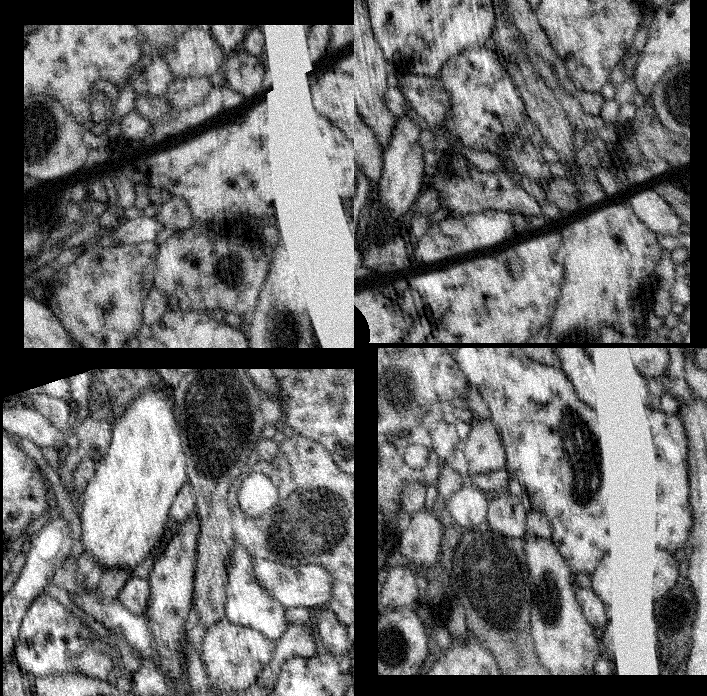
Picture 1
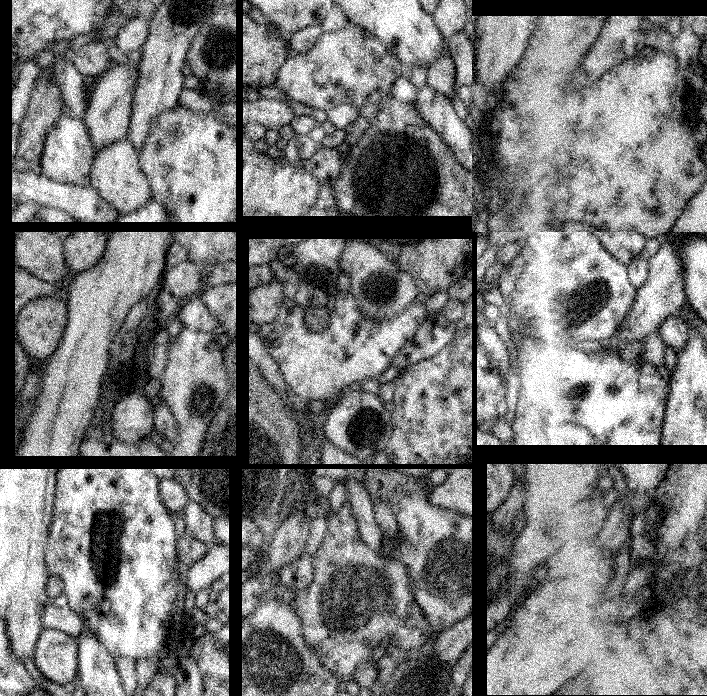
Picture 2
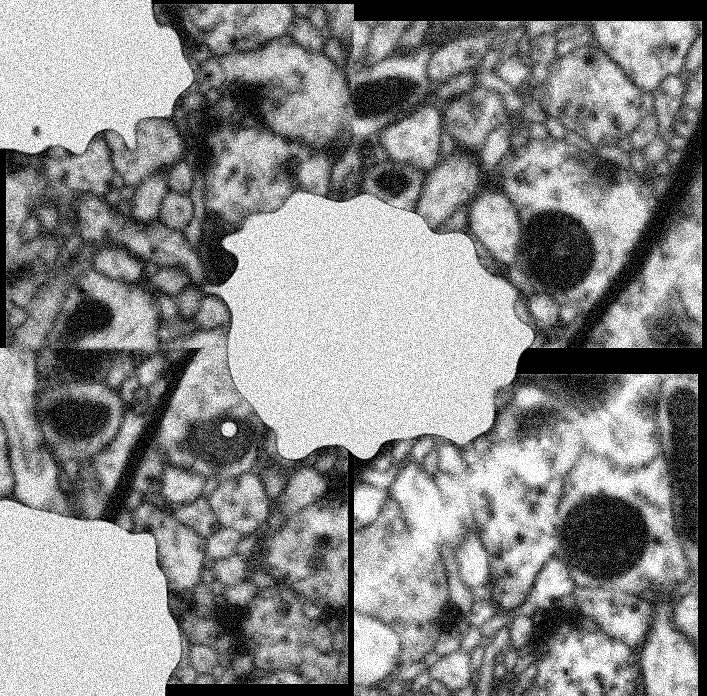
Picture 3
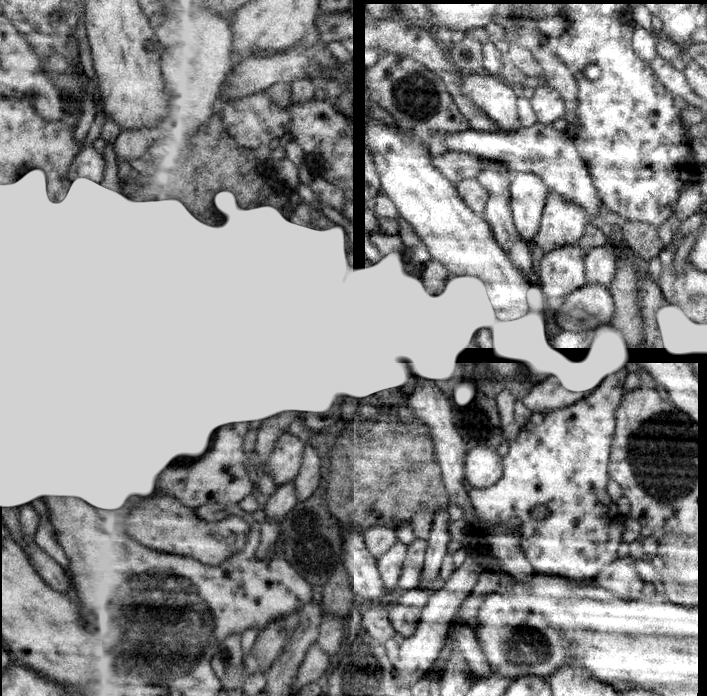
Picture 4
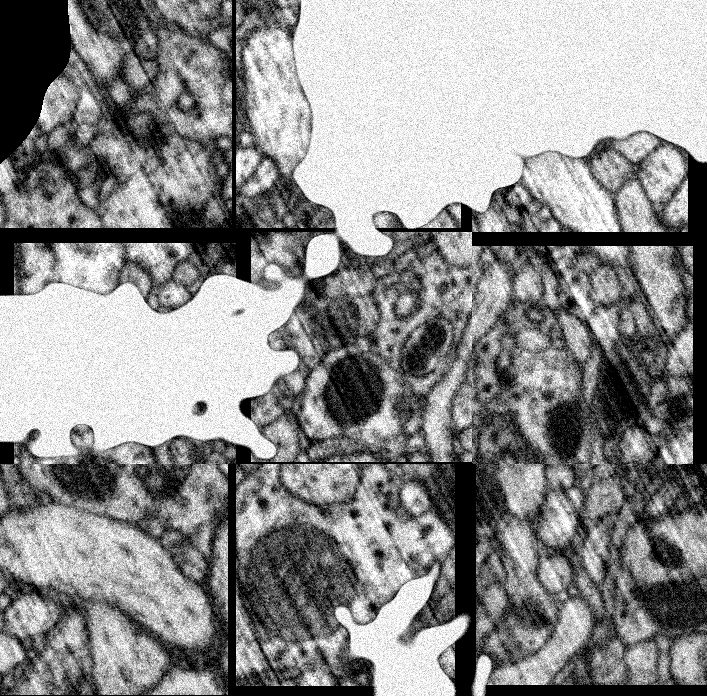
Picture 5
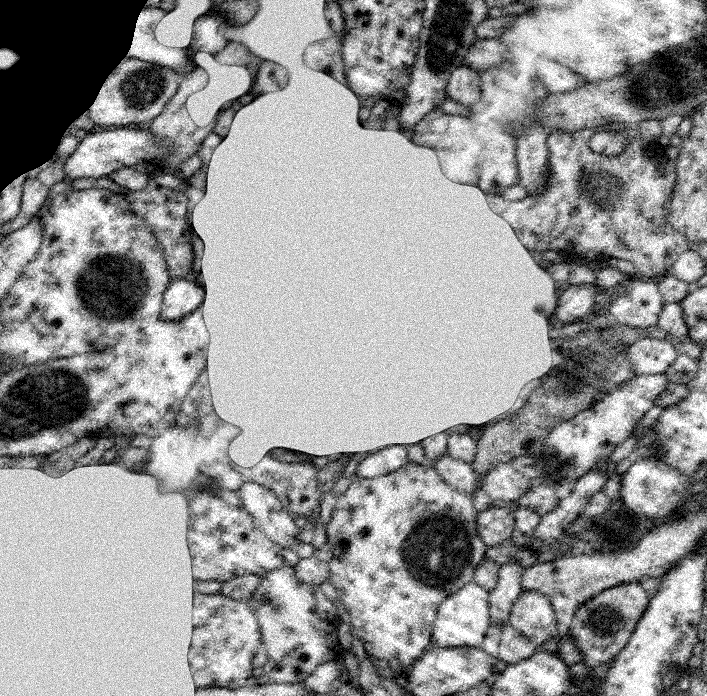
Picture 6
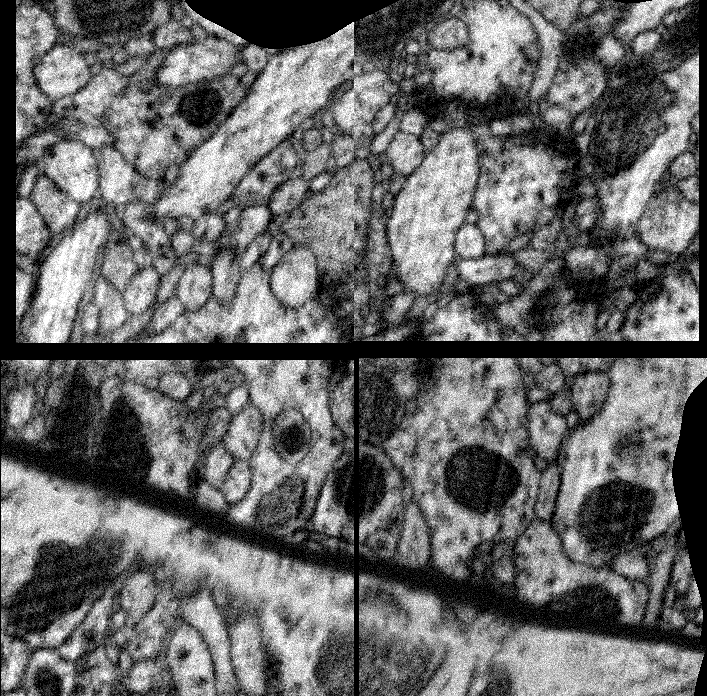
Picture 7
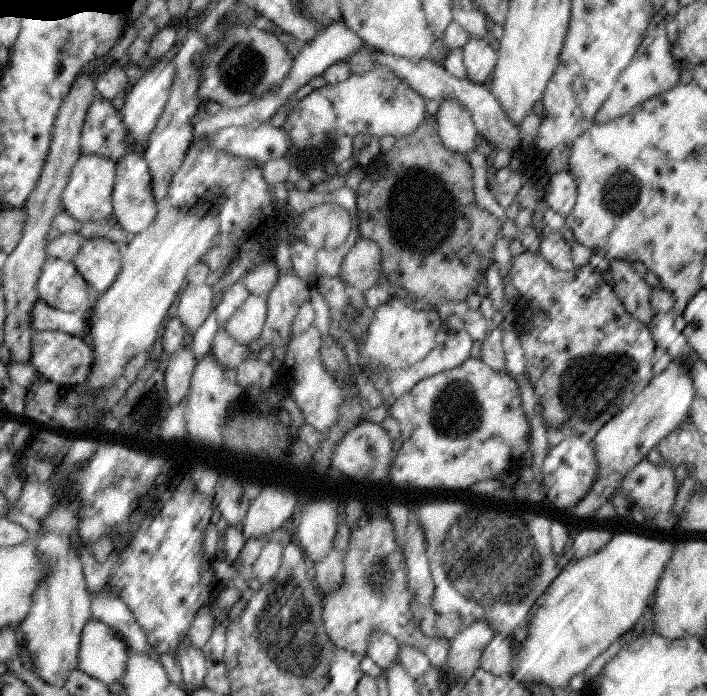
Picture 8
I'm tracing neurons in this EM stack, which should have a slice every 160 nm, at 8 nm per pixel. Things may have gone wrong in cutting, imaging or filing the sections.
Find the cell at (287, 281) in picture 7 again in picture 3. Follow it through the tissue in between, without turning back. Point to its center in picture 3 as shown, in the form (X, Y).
(363, 649)

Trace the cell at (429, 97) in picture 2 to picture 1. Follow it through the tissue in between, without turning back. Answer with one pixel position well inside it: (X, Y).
(655, 213)

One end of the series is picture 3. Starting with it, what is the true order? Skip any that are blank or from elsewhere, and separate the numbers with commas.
3, 6, 1, 2, 8, 4, 5, 7

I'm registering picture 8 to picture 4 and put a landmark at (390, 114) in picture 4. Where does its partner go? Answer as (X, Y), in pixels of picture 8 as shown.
(266, 91)

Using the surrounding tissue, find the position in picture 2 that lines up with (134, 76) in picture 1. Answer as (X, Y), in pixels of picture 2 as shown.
(281, 322)

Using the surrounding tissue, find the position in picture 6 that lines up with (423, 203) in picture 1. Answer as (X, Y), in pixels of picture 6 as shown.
(151, 178)

